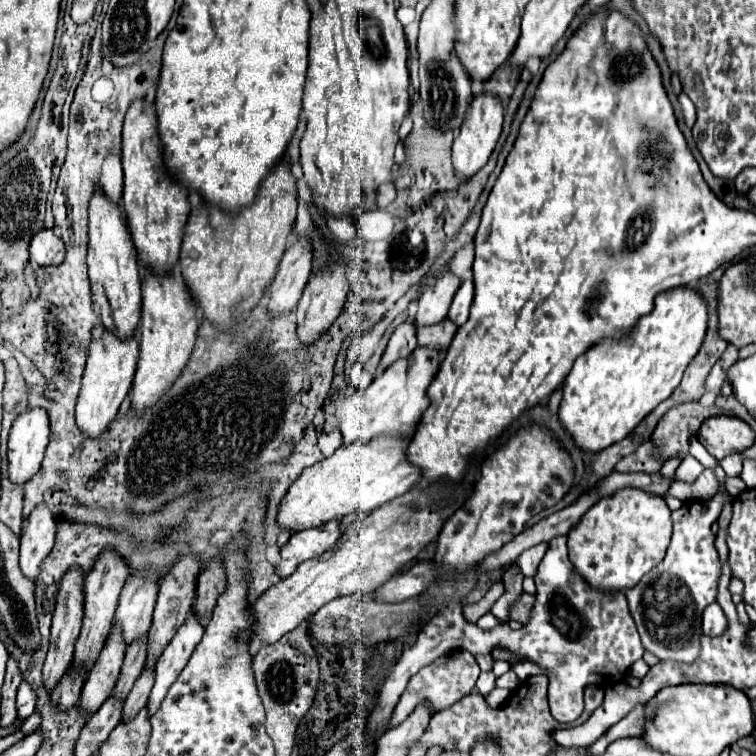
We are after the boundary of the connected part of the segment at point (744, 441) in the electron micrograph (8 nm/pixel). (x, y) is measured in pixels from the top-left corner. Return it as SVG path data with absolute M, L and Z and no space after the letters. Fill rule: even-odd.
M712 416L698 430L700 444L718 460L744 452L754 444L754 430L736 416Z

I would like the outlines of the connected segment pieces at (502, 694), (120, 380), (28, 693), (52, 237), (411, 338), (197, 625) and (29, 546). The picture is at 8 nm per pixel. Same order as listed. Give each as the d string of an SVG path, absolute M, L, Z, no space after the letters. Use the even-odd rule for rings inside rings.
M496 688L496 690L492 690L488 696L486 696L486 704L488 706L492 706L492 708L498 708L498 706L502 706L504 704L504 700L508 698L508 690L500 690L500 688Z
M102 328L102 334L98 338L92 338L88 346L88 362L82 378L82 390L76 404L76 422L84 434L94 438L102 434L108 428L108 424L116 418L116 412L122 400L126 398L136 374L138 342L140 342L138 334L122 340L108 332L106 328Z
M26 680L18 688L16 706L18 706L18 718L28 718L36 708L36 692Z
M40 230L36 236L32 236L30 246L30 260L34 260L38 266L54 266L64 260L64 242L58 238L52 230Z
M412 320L402 322L390 336L388 348L380 360L380 366L386 368L390 366L396 358L408 358L408 354L412 354L412 350L418 346L416 342L416 326Z
M190 612L156 662L156 682L148 698L150 714L154 714L160 708L160 702L166 698L168 688L178 678L180 670L184 670L184 666L188 664L188 658L192 656L192 650L198 646L202 634L204 634L202 618L198 618L196 612Z
M38 504L26 518L26 528L20 536L20 568L26 578L36 580L40 574L40 564L54 546L56 524L58 522L46 504Z

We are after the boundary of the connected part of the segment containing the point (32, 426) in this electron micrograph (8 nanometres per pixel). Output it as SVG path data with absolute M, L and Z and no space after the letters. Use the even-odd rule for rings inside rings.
M30 408L14 420L8 440L8 480L26 484L38 470L48 446L48 414Z

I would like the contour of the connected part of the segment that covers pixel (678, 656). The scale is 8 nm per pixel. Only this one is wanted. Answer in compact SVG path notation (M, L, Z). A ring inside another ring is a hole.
M714 494L708 500L688 500L682 508L672 512L674 534L666 558L654 566L634 588L626 588L624 594L628 598L630 614L638 626L644 648L656 654L660 660L680 660L692 662L700 652L700 622L702 610L716 602L718 594L718 578L722 572L722 560L719 558L710 524L718 520L724 504L728 502L726 494ZM642 600L678 600L676 606L660 606L658 614L648 610Z

